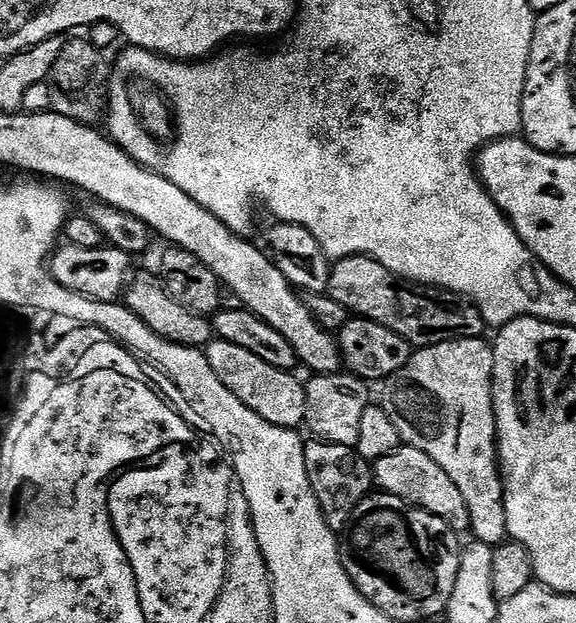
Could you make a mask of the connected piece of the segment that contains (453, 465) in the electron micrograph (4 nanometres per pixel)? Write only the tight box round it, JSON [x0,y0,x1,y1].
[379,338,509,548]

